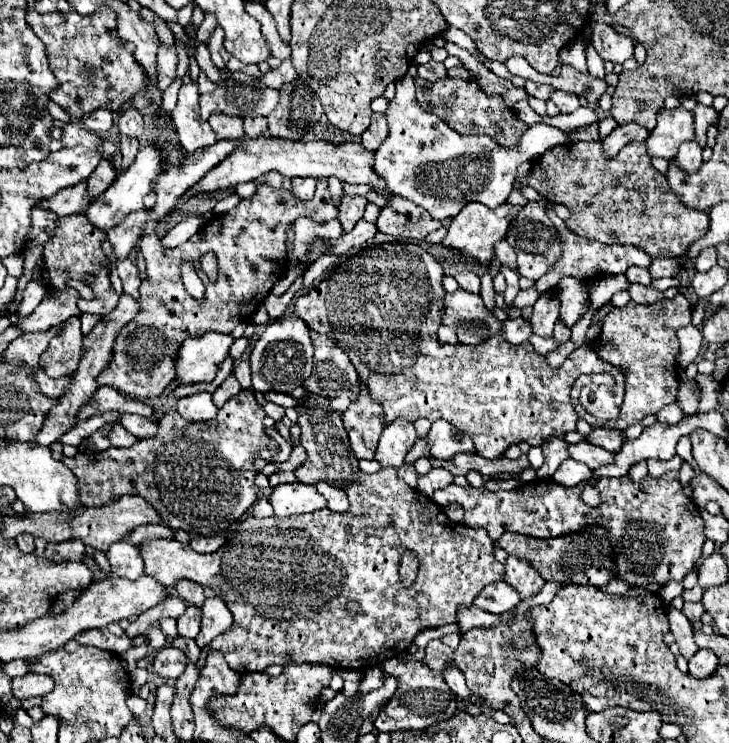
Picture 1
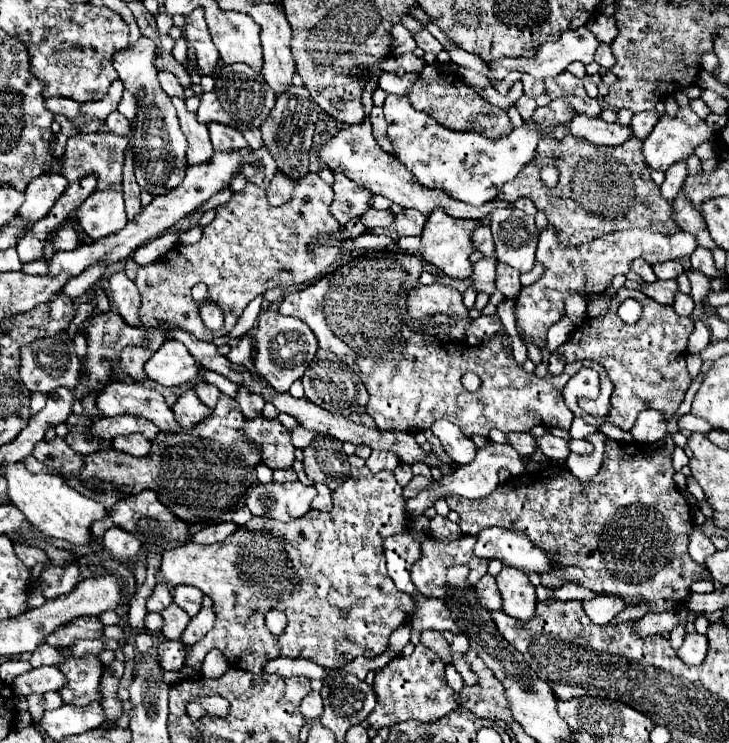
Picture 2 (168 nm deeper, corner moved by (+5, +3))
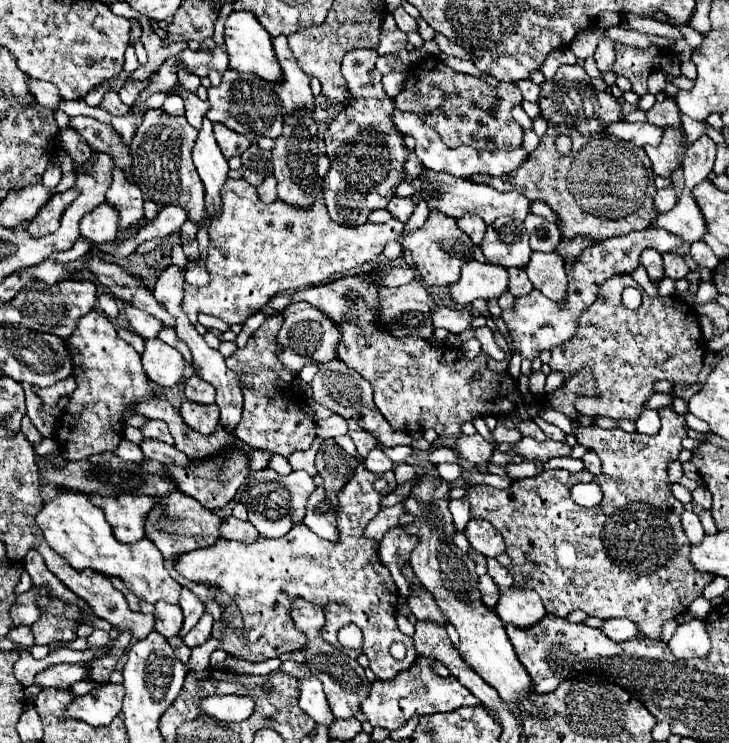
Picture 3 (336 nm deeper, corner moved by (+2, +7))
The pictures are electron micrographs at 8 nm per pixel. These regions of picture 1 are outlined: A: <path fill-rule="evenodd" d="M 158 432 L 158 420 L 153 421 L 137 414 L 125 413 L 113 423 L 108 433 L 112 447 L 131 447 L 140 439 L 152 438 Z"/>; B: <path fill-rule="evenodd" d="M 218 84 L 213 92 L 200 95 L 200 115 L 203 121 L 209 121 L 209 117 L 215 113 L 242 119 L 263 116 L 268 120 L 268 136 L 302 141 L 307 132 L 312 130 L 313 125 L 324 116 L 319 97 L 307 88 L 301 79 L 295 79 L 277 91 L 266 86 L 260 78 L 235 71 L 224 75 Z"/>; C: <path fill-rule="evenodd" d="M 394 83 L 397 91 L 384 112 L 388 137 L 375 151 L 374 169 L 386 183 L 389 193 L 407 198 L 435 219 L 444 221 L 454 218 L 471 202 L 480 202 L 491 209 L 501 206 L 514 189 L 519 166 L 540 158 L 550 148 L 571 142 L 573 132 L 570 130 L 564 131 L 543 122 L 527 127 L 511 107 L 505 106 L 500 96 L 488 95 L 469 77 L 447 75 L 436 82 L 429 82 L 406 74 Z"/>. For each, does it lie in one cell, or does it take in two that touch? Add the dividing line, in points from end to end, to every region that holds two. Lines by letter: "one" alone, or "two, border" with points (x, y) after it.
A: two, border (118, 423), (129, 432), (139, 439)
B: two, border (280, 91), (276, 105), (265, 116)
C: two, border (414, 79), (416, 101), (460, 133), (484, 133), (503, 146), (513, 146), (527, 129)

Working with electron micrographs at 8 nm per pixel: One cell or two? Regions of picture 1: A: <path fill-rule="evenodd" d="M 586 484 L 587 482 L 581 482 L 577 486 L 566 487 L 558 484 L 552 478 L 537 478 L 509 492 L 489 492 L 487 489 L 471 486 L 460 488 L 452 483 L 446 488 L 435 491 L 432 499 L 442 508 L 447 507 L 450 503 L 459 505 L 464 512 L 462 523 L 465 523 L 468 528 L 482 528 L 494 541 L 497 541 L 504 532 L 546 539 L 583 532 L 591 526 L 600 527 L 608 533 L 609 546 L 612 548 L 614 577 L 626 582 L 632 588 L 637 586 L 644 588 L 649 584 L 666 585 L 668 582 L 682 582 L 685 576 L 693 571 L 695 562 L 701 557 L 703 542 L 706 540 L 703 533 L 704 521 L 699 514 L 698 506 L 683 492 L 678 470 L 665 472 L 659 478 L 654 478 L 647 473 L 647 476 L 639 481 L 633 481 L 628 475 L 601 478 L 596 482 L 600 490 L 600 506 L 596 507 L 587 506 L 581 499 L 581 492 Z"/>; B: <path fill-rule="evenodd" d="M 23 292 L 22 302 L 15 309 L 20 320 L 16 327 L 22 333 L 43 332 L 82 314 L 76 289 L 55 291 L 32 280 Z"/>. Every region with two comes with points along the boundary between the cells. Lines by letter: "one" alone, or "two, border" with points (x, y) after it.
A: one
B: two, border (47, 288), (34, 309), (20, 320)

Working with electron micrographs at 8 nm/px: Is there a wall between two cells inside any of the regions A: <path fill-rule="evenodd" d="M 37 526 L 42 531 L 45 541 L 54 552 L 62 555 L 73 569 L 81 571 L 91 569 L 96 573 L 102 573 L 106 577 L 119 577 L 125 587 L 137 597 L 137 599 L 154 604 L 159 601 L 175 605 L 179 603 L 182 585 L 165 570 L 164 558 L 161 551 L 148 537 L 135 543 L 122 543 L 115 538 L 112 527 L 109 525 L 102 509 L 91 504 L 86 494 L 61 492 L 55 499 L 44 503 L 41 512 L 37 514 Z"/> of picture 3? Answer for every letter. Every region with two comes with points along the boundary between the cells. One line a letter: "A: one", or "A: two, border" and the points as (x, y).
A: one

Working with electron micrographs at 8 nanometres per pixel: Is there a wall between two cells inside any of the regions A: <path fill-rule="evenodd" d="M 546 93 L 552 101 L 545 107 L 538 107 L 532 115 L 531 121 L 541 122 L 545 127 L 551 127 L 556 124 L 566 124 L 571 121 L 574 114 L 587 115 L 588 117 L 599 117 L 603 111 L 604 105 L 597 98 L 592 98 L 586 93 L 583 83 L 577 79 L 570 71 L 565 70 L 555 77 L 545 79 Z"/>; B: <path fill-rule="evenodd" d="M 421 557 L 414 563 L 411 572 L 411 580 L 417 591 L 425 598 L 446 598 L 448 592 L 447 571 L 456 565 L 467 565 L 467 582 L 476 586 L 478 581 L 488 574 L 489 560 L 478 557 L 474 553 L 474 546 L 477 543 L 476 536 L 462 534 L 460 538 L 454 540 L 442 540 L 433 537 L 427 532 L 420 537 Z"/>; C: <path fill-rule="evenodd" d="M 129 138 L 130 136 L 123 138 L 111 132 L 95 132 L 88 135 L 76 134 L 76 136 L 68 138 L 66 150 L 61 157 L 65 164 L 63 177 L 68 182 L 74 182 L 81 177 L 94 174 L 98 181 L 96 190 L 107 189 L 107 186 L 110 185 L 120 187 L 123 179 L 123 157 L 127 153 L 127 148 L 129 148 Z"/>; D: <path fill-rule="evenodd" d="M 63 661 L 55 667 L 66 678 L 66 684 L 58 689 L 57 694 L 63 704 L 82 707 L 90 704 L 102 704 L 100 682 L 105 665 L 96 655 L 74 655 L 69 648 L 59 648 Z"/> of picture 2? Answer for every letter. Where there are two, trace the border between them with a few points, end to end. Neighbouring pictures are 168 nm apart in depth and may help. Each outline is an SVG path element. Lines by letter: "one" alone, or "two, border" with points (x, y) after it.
A: two, border (552, 100), (556, 97), (563, 97), (573, 108), (574, 113)
B: one
C: one
D: one

